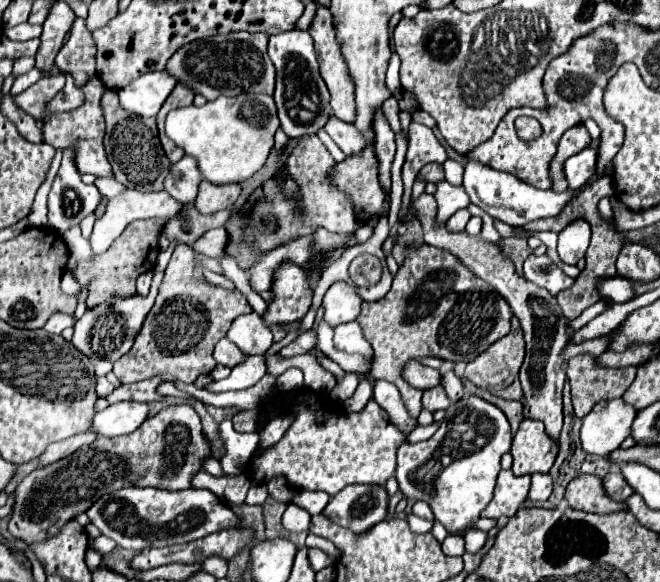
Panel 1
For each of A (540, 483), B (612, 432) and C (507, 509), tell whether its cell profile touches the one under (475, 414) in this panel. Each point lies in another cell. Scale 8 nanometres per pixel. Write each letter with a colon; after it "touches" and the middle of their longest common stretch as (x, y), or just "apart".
A: apart
B: apart
C: touches (491, 492)

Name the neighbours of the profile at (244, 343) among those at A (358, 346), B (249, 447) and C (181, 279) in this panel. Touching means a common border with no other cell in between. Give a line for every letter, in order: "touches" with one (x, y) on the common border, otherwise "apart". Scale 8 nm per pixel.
A: apart
B: apart
C: touches (235, 319)

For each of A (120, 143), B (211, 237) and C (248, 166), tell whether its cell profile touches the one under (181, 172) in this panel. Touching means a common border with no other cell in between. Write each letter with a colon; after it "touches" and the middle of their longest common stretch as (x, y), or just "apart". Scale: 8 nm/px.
A: touches (165, 177)
B: apart
C: touches (196, 164)

